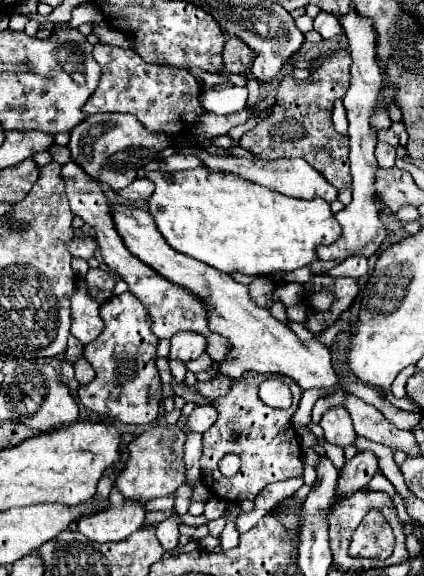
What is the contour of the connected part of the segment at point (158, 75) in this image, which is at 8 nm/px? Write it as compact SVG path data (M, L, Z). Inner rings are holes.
M96 43L92 57L102 67L102 79L94 95L86 101L86 117L94 113L132 113L152 133L182 133L192 129L198 115L204 113L198 103L200 85L186 69L152 65L132 49L120 49L106 43ZM186 113L194 117L186 119Z

